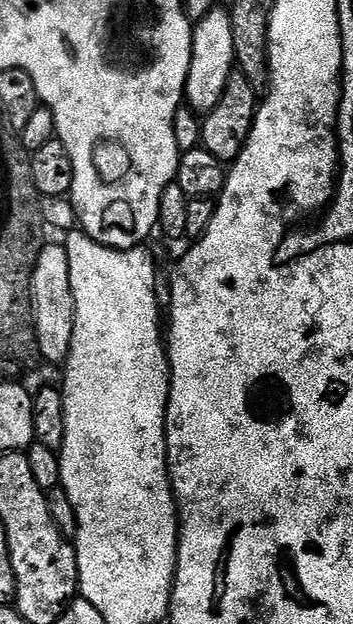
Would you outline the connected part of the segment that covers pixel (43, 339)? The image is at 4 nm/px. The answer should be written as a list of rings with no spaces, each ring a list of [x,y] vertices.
[[[64,245],[42,246],[33,273],[31,296],[33,297],[33,323],[41,358],[57,364],[64,363],[69,357],[71,336],[75,332],[75,296],[71,288],[69,254],[65,251]]]

